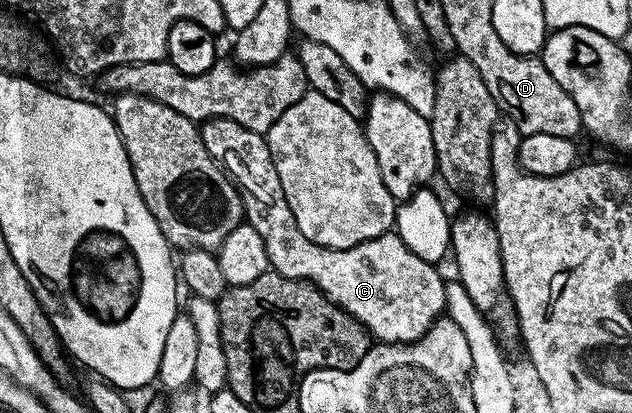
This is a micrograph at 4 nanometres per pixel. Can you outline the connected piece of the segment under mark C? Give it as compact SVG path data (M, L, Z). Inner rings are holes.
M214 117L200 125L200 134L206 143L206 151L215 161L220 162L225 173L246 194L244 211L247 224L262 235L262 243L266 243L268 264L275 272L293 277L299 281L310 281L332 300L339 309L345 309L354 319L358 319L364 328L377 342L390 345L409 345L426 335L428 328L445 312L444 281L433 262L418 259L402 243L396 232L384 233L373 241L363 241L349 249L327 249L302 235L298 231L298 223L294 223L294 215L290 211L290 203L286 203L286 195L282 195L282 182L278 180L278 171L274 171L274 159L270 155L270 147L265 134L255 133L242 123L234 123L225 117Z

